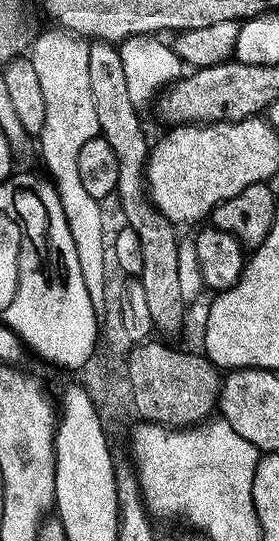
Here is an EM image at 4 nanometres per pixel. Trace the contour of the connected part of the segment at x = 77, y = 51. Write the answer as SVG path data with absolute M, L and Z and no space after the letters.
M51 30L42 32L30 43L30 58L46 101L45 125L38 134L40 155L62 201L62 213L66 213L66 225L70 225L70 237L74 237L78 265L82 265L82 281L92 302L100 305L104 299L104 282L108 279L108 263L104 260L104 211L100 208L103 207L101 200L86 193L78 173L78 153L93 136L91 130L80 131L80 111L88 113L92 109L89 40L70 31Z

